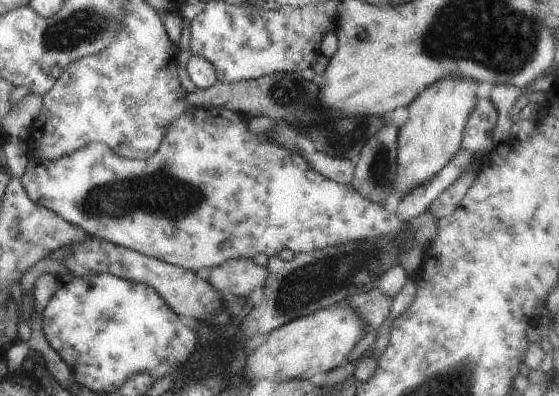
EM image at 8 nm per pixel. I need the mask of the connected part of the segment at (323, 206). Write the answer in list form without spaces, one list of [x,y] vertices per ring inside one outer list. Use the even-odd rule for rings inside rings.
[[[189,106],[179,117],[171,121],[167,132],[164,134],[158,149],[145,159],[124,159],[118,157],[112,150],[101,143],[88,143],[80,149],[74,150],[65,156],[49,160],[39,157],[29,158],[20,176],[20,181],[31,202],[48,208],[61,220],[71,223],[73,226],[84,230],[87,235],[96,236],[98,239],[111,242],[111,244],[122,246],[142,255],[161,259],[167,264],[184,268],[186,271],[200,273],[222,265],[229,259],[251,259],[255,255],[266,255],[267,257],[278,254],[282,248],[289,248],[293,253],[300,253],[315,249],[323,249],[326,246],[337,246],[349,241],[361,241],[366,238],[385,238],[396,241],[404,251],[400,252],[399,263],[404,268],[407,276],[415,276],[424,261],[423,250],[419,245],[408,241],[405,236],[405,225],[394,213],[385,210],[378,204],[369,202],[363,198],[350,184],[344,185],[334,180],[325,178],[308,167],[305,159],[297,153],[281,148],[271,141],[265,133],[250,133],[246,127],[247,120],[241,113],[234,113],[225,108],[213,107],[198,109]]]

